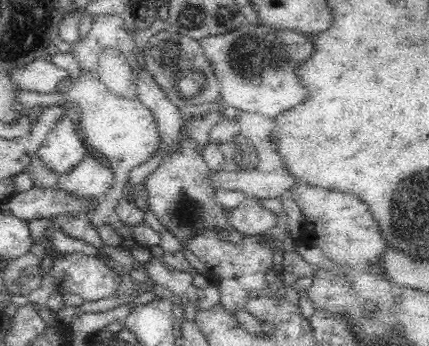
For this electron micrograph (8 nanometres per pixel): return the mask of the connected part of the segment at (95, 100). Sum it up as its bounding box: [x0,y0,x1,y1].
[62,70,160,231]

